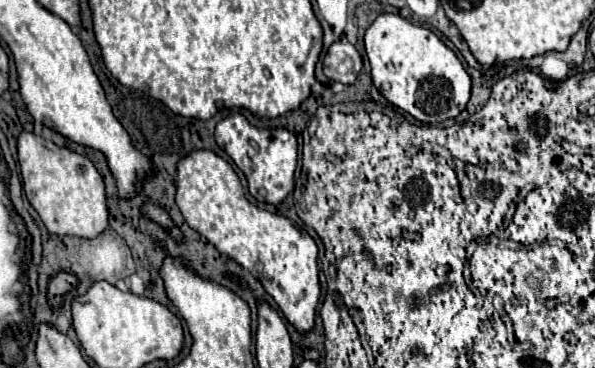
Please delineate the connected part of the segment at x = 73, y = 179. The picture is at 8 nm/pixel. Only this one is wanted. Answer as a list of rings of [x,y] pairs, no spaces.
[[[35,133],[19,135],[19,153],[25,195],[33,209],[37,209],[49,233],[95,239],[109,227],[105,183],[85,155],[57,147],[53,141]]]

